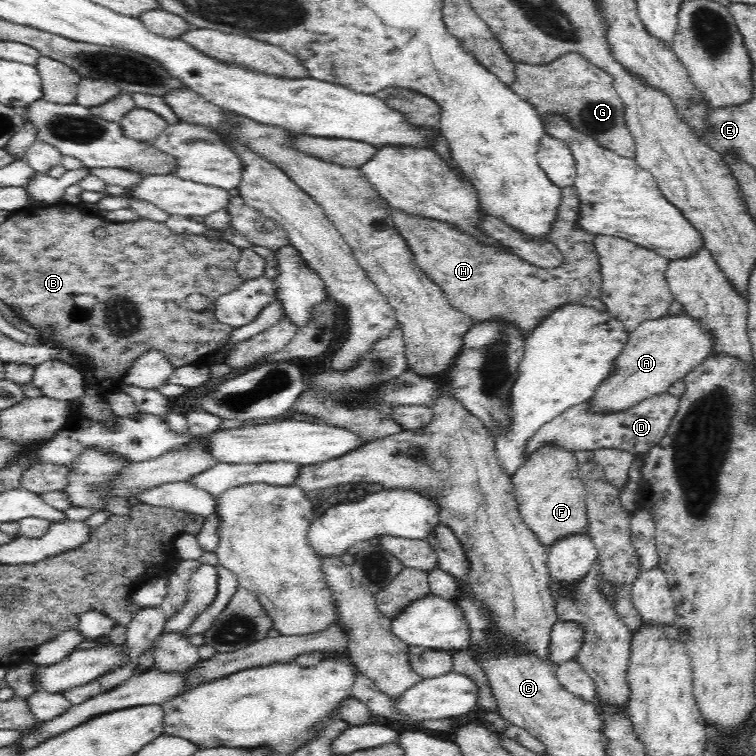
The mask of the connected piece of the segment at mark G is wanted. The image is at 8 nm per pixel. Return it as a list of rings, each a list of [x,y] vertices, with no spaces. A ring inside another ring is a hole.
[[[577,52],[552,60],[550,64],[515,63],[515,79],[510,88],[534,105],[542,124],[552,115],[564,115],[576,131],[596,139],[602,147],[616,154],[635,158],[636,141],[625,121],[625,104],[616,92],[611,74],[604,72]]]

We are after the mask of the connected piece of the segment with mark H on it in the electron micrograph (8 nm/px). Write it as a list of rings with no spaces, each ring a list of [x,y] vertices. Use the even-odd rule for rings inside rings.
[[[575,185],[561,188],[557,220],[552,224],[547,240],[555,244],[564,260],[552,268],[540,268],[509,250],[487,246],[474,236],[440,220],[413,216],[392,207],[390,217],[394,228],[408,242],[422,273],[442,289],[455,309],[472,317],[474,323],[504,319],[520,328],[526,338],[549,312],[565,304],[578,303],[600,311],[607,310],[600,298],[603,279],[600,259],[595,250],[596,235],[578,227],[581,202],[576,189]]]

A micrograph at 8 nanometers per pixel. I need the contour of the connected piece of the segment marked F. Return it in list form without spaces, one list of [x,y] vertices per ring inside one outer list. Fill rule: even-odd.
[[[550,443],[527,456],[528,461],[511,476],[520,516],[544,545],[574,533],[586,533],[588,524],[586,490],[579,477],[574,451]]]

